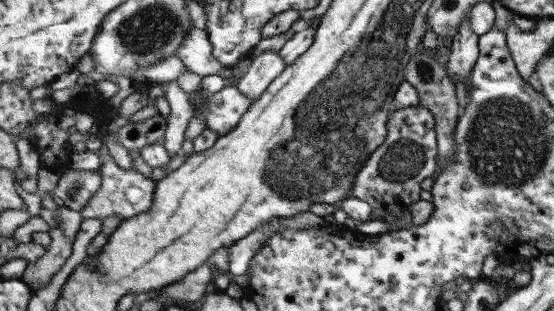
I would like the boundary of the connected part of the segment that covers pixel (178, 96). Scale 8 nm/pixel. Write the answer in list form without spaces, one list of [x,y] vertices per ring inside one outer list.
[[[176,81],[157,85],[155,93],[164,95],[166,101],[170,103],[170,113],[166,115],[168,129],[164,133],[163,145],[168,151],[168,156],[173,157],[178,153],[181,142],[185,138],[188,123],[193,117],[192,102],[189,95],[177,86]]]

